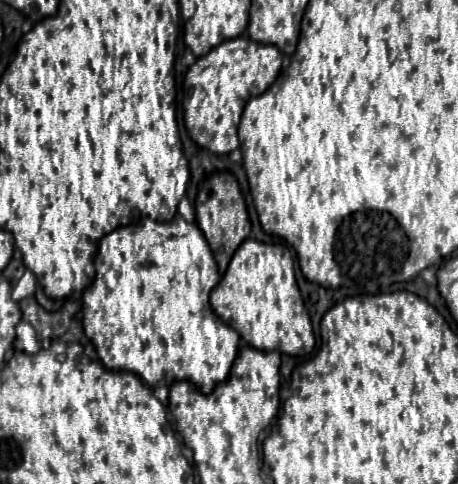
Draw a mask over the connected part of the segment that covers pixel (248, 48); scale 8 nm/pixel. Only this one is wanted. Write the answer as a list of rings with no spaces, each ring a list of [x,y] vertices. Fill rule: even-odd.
[[[248,36],[224,40],[220,46],[200,56],[186,72],[190,96],[184,106],[184,122],[192,140],[216,154],[236,150],[240,146],[236,128],[248,96],[262,94],[276,80],[280,66],[282,54],[276,46],[254,42]]]

